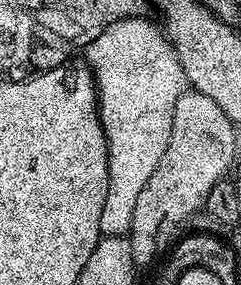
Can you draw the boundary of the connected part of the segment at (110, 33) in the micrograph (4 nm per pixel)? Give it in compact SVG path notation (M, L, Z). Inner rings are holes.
M141 20L111 24L87 47L87 65L93 71L101 126L109 149L107 200L99 216L99 228L107 238L128 235L135 203L151 172L159 168L167 140L171 140L171 120L175 100L187 89L179 56L160 29L144 26Z

